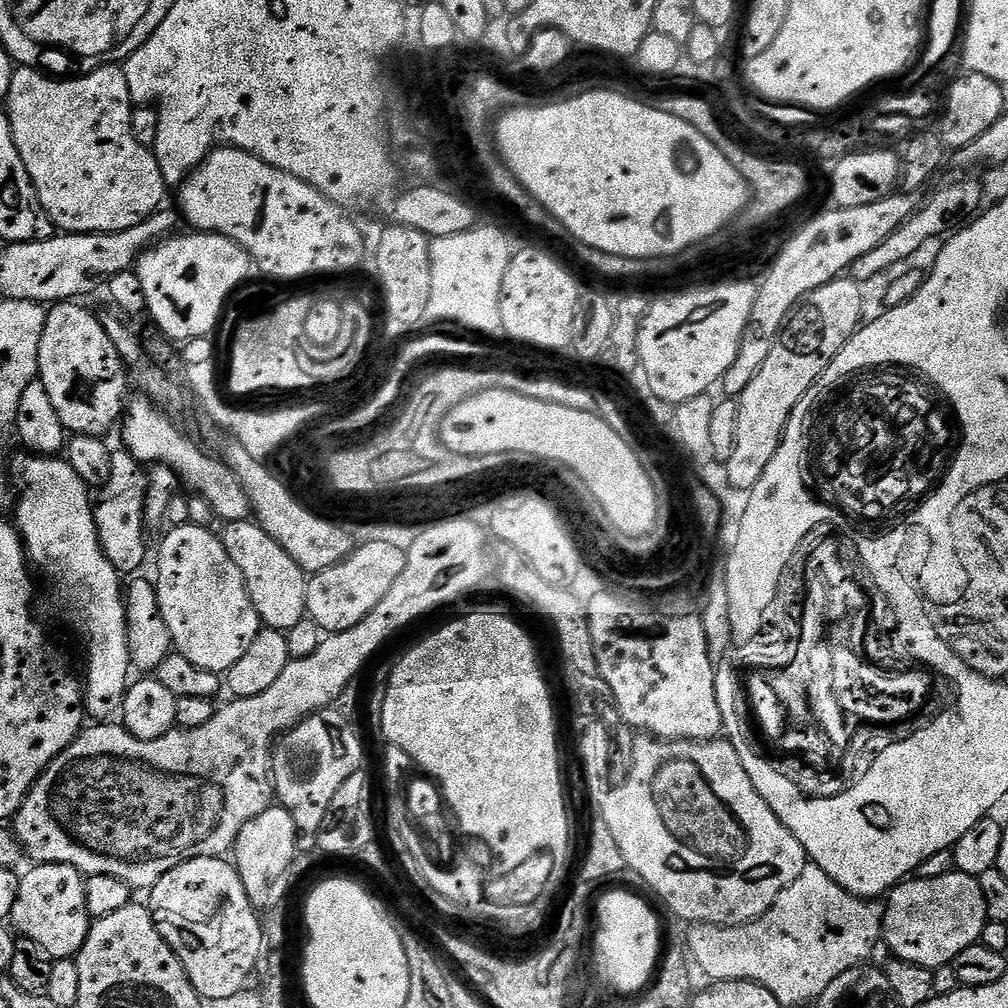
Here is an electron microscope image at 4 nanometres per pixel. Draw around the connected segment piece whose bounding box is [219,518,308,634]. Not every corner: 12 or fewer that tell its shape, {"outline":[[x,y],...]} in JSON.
{"outline":[[255,519],[219,533],[261,625],[306,619],[308,576]]}

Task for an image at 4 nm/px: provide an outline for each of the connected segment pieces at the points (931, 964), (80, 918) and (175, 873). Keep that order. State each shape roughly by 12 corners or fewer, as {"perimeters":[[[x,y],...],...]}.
{"perimeters":[[[953,870],[887,893],[882,940],[935,970],[988,921],[979,879]],[[65,864],[21,875],[17,937],[53,960],[86,942],[85,875]],[[187,860],[148,909],[203,1001],[245,991],[266,945],[231,861]]]}

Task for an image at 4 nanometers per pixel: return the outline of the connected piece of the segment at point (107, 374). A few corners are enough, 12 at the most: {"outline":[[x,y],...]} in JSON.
{"outline":[[48,308],[38,379],[65,429],[103,437],[129,369],[97,313]]}

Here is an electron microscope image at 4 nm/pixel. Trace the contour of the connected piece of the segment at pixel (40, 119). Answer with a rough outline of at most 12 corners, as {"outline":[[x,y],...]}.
{"outline":[[17,67],[15,146],[64,234],[130,230],[166,185],[123,67]]}

